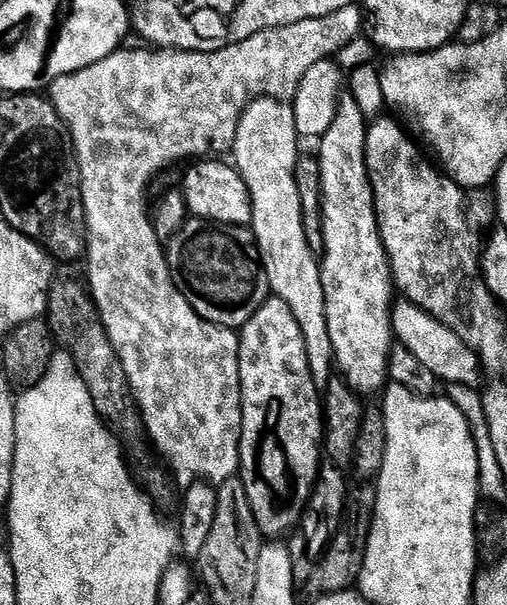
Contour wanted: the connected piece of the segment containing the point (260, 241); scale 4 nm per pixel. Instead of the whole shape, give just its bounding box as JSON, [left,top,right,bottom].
[231,98,335,388]

